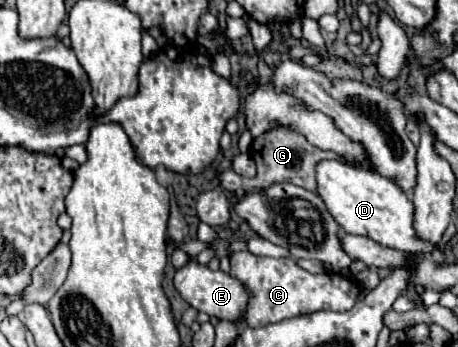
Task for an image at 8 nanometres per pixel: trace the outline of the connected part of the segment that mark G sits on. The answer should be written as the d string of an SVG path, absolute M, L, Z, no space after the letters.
M274 127L274 131L266 131L266 135L258 135L252 143L250 157L256 161L258 175L254 179L246 179L246 177L236 175L234 171L226 171L220 177L220 183L226 191L258 193L274 183L294 183L314 193L316 191L316 165L320 161L334 159L334 161L346 163L346 159L342 159L342 155L334 155L334 151L322 151L322 149L312 147L312 143L304 135L298 135L298 131L290 131L290 127Z

